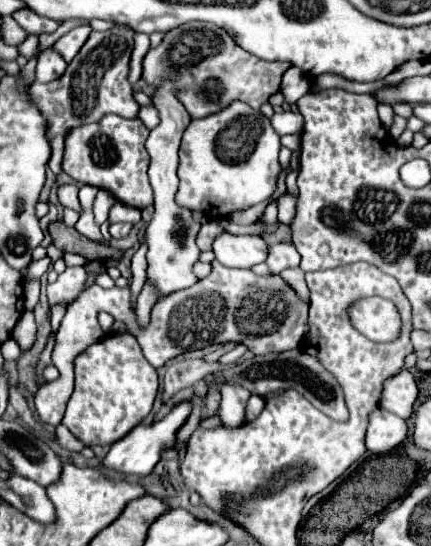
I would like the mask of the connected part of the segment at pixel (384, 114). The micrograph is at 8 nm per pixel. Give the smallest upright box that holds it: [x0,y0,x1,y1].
[377,106,395,132]

